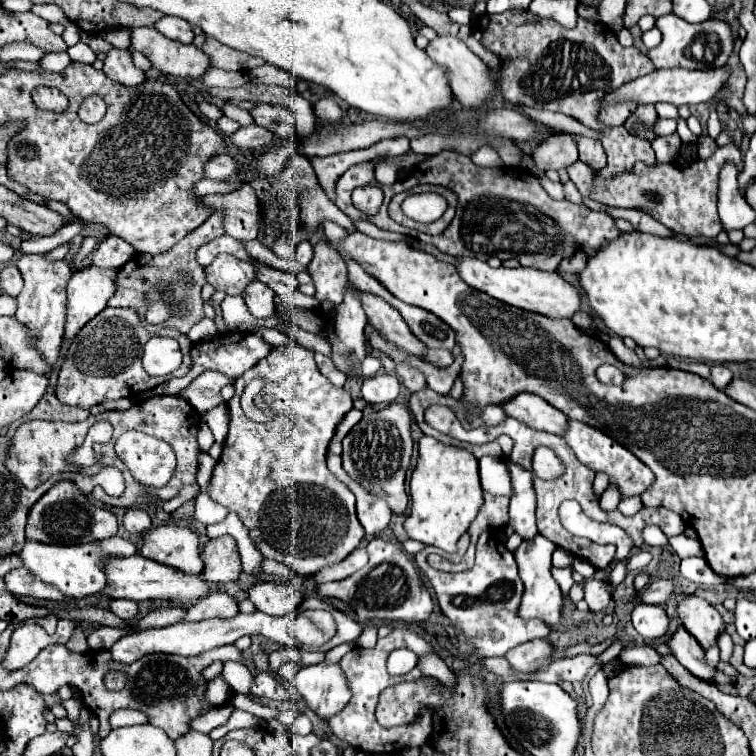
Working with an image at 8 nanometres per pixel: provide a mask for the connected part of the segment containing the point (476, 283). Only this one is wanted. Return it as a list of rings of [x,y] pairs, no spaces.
[[[457,259],[457,271],[465,283],[471,287],[485,291],[487,295],[509,303],[513,307],[533,311],[551,319],[571,319],[579,307],[581,307],[581,293],[569,285],[559,273],[545,273],[539,269],[527,269],[527,267],[517,267],[517,269],[491,269],[485,261],[479,259]]]

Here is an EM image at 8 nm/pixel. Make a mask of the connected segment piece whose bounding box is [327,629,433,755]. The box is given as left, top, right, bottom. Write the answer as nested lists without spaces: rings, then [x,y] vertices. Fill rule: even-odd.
[[[393,629],[387,637],[379,639],[377,645],[373,649],[361,649],[361,647],[355,647],[351,649],[345,657],[343,657],[343,673],[347,677],[347,687],[351,689],[351,701],[347,703],[347,707],[337,713],[333,719],[329,719],[329,727],[331,731],[345,743],[349,743],[351,747],[359,749],[359,751],[367,751],[371,755],[375,753],[393,753],[397,749],[403,749],[403,747],[421,747],[427,737],[423,733],[423,729],[385,729],[385,727],[379,727],[377,725],[377,719],[375,719],[375,707],[377,707],[377,697],[383,689],[391,687],[391,685],[397,685],[401,681],[417,681],[417,679],[423,679],[425,675],[415,667],[411,673],[407,673],[405,677],[393,677],[387,673],[387,657],[393,649],[397,647],[407,647],[411,651],[415,651],[419,657],[425,655],[425,653],[433,653],[433,649],[427,645],[427,641],[423,641],[417,633],[411,633],[407,629]]]

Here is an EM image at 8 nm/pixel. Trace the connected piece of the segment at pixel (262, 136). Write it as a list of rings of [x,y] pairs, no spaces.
[[[249,125],[249,127],[241,127],[239,131],[235,131],[231,135],[231,141],[235,147],[239,149],[261,149],[261,147],[267,147],[273,143],[273,133],[259,127],[259,125]]]

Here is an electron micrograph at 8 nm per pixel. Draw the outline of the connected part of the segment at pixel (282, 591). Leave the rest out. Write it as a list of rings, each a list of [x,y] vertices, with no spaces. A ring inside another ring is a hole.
[[[259,583],[251,587],[249,599],[257,607],[257,611],[263,611],[271,617],[283,617],[287,613],[293,613],[303,601],[301,593],[285,583]]]

